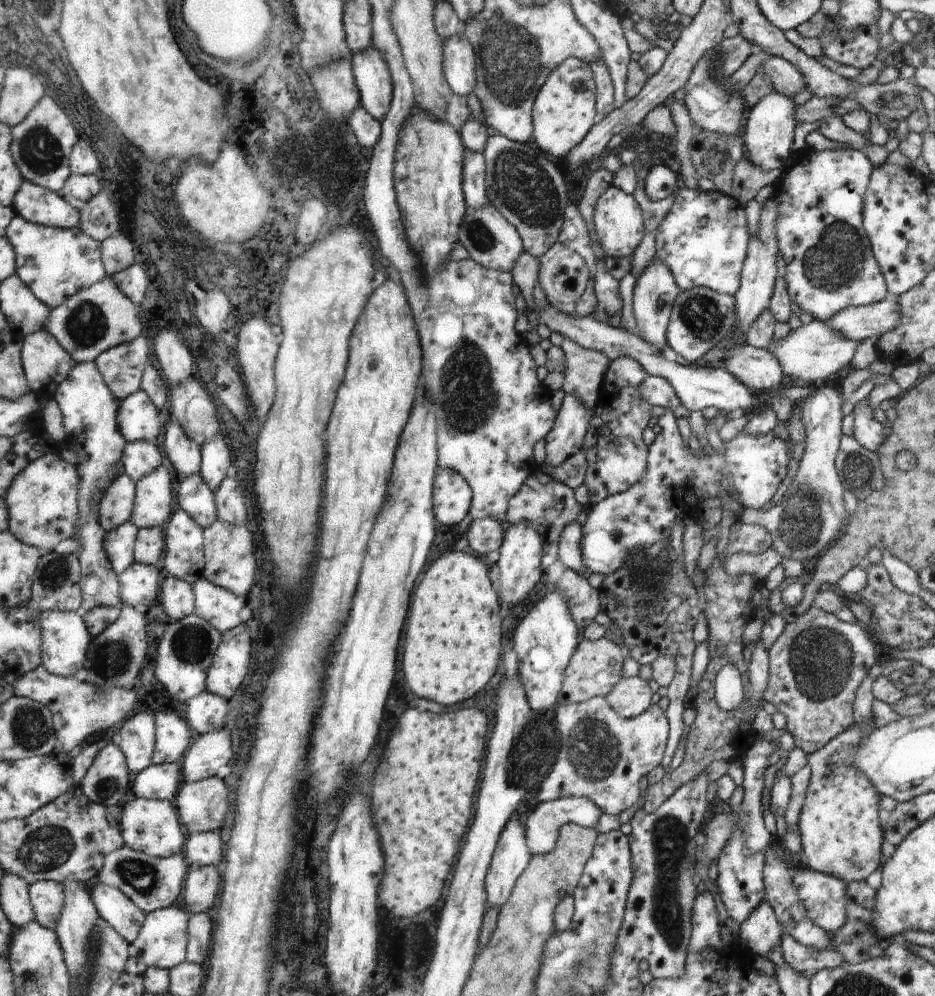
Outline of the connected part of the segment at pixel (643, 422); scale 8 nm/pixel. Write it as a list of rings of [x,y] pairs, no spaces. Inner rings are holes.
[[[620,357],[609,362],[606,372],[603,374],[603,382],[601,388],[598,390],[600,404],[597,404],[592,410],[592,418],[590,422],[590,430],[587,432],[583,440],[581,448],[586,454],[586,474],[583,481],[587,488],[590,499],[588,507],[599,503],[607,496],[615,495],[627,491],[633,484],[636,484],[647,469],[647,452],[648,446],[642,439],[642,432],[648,427],[650,422],[650,409],[652,405],[640,396],[639,386],[649,374],[630,357]]]

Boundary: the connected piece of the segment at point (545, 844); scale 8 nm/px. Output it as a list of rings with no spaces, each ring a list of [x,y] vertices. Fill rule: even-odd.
[[[562,797],[538,804],[526,820],[532,854],[551,853],[562,825],[576,823],[584,828],[595,828],[601,814],[595,802],[584,797]]]

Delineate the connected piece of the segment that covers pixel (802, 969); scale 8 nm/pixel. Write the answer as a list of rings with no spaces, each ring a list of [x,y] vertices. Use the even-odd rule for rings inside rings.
[[[786,934],[781,938],[781,950],[786,964],[790,965],[796,972],[802,973],[808,980],[820,969],[833,969],[844,964],[843,957],[836,949],[830,948],[826,953],[824,950],[804,946]]]

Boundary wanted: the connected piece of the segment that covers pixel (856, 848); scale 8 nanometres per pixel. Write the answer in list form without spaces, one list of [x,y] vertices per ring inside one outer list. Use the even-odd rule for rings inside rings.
[[[854,722],[846,731],[831,738],[822,748],[806,755],[811,777],[797,824],[803,850],[801,857],[806,860],[807,866],[813,871],[838,877],[846,883],[866,881],[881,865],[880,846],[884,840],[884,814],[880,808],[879,794],[868,777],[853,766],[853,752],[859,745],[864,730],[861,724]]]

